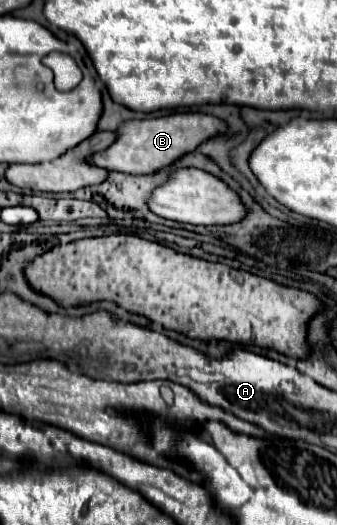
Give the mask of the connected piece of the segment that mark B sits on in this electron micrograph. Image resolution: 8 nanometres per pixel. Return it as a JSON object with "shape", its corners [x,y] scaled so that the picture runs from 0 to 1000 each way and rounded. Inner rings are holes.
{"shape":[[[513,215],[466,227],[401,227],[365,230],[347,246],[347,265],[318,284],[276,291],[258,299],[264,314],[306,318],[318,326],[359,326],[359,330],[454,330],[478,318],[513,310],[537,295],[573,288],[602,265],[620,265],[644,253],[662,253],[674,238],[626,219],[602,215]],[[608,238],[608,253],[602,253]]]}

